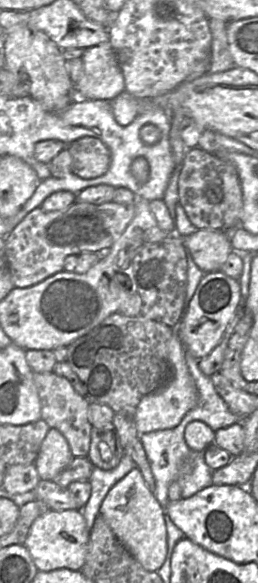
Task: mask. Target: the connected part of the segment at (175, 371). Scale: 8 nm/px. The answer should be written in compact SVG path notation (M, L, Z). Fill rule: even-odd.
M177 327L173 328L173 335L169 344L170 380L156 391L144 396L137 406L135 418L139 436L153 431L176 427L184 416L198 404L198 389L188 368L186 350L176 331Z

